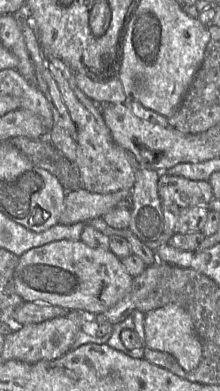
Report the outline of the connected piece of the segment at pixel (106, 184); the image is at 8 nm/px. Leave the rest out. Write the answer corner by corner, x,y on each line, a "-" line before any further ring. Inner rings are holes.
44,53
44,59
54,77
62,100
78,133
78,148
75,164
77,165
82,188
92,193
113,193
123,189
132,190
135,184
133,168
126,155
126,150
117,145
103,119
101,109
87,97
76,85
74,72
61,59

